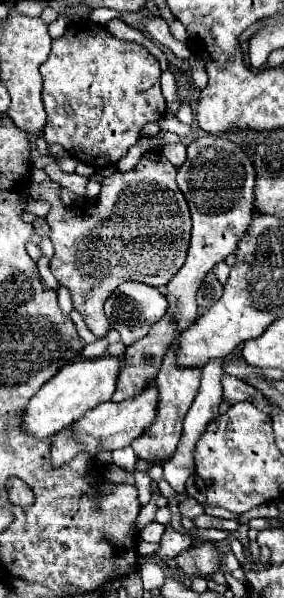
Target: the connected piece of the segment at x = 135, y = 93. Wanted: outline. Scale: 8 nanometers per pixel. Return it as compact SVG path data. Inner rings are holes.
M90 20L70 22L66 34L52 42L48 60L40 66L44 78L42 100L48 112L44 136L48 142L60 144L76 160L92 164L94 168L114 166L130 146L140 140L140 130L146 122L160 120L166 112L166 102L160 92L160 64L140 44L114 38L104 26Z

